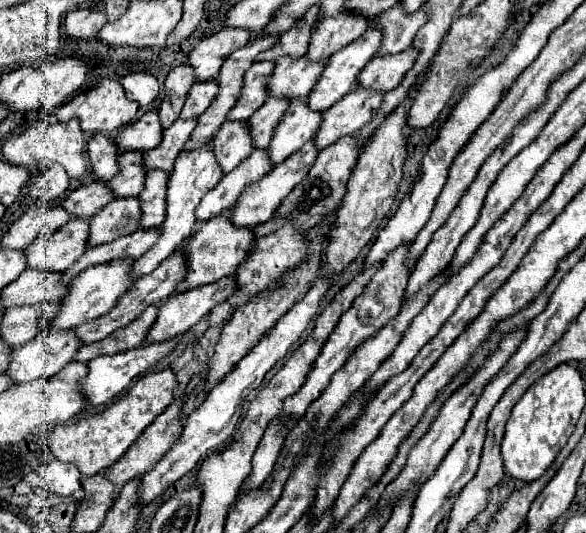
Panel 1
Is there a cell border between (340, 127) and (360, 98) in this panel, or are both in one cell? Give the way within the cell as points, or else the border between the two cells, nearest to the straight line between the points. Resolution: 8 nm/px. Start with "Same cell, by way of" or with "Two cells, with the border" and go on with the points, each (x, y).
Same cell, by way of (351, 113)

